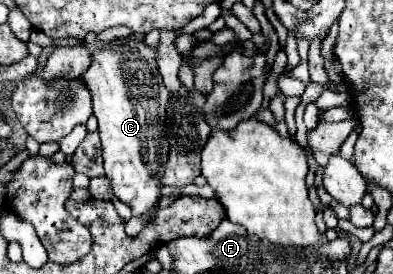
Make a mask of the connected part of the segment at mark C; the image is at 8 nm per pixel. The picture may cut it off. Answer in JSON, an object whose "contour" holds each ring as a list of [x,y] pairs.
{"contour":[[[128,40],[126,46],[124,46],[124,44],[116,44],[112,50],[108,48],[108,50],[96,52],[96,54],[92,56],[90,68],[84,72],[82,78],[84,78],[84,82],[86,82],[86,86],[88,86],[90,94],[92,94],[94,114],[96,114],[96,118],[98,118],[98,132],[100,132],[100,138],[102,138],[104,170],[106,170],[106,176],[108,176],[108,180],[110,180],[110,184],[112,184],[112,190],[114,190],[114,194],[116,194],[118,200],[122,200],[124,204],[128,204],[128,206],[132,208],[132,216],[142,216],[142,214],[146,214],[146,216],[148,216],[148,222],[152,222],[152,218],[156,218],[156,206],[158,206],[158,202],[160,202],[160,198],[162,198],[162,194],[160,194],[160,188],[162,188],[160,178],[162,178],[162,174],[164,174],[166,160],[168,160],[168,138],[166,138],[166,122],[164,122],[164,120],[166,120],[166,104],[168,104],[168,98],[170,98],[170,92],[168,92],[166,86],[160,82],[158,66],[156,66],[156,60],[154,60],[154,48],[148,48],[148,46],[144,46],[142,42],[140,42],[140,46],[132,46],[130,42],[134,42],[134,40]]]}

